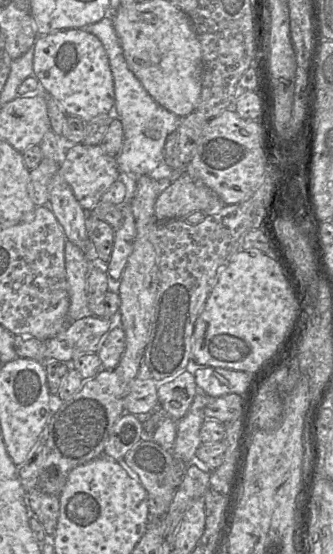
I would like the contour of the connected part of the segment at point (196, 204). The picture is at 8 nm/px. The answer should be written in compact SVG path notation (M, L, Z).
M181 175L158 195L155 216L159 222L185 219L195 211L202 211L205 215L215 214L224 205L212 189L187 175Z

